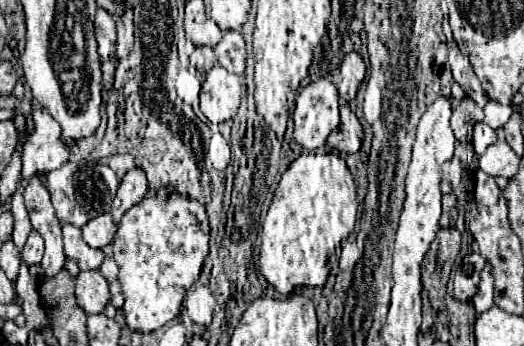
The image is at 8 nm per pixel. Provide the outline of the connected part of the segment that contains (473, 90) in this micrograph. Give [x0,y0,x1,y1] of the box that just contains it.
[448,43,488,107]

